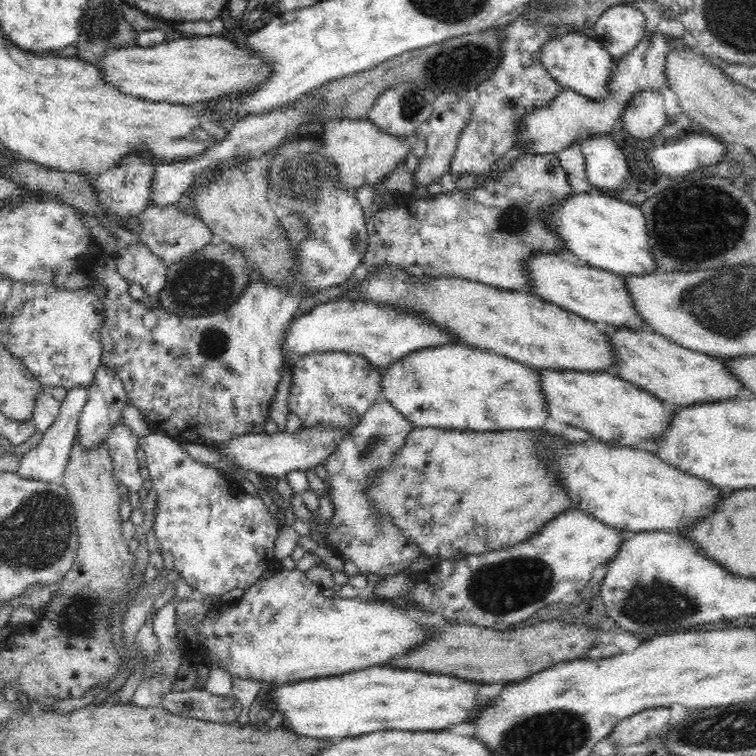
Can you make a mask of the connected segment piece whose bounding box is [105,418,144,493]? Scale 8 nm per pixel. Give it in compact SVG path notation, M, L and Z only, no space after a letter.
M120 418L116 426L110 430L110 436L105 444L113 462L113 475L132 492L138 493L144 484L140 475L140 462L136 457L139 449L139 438L132 434Z

